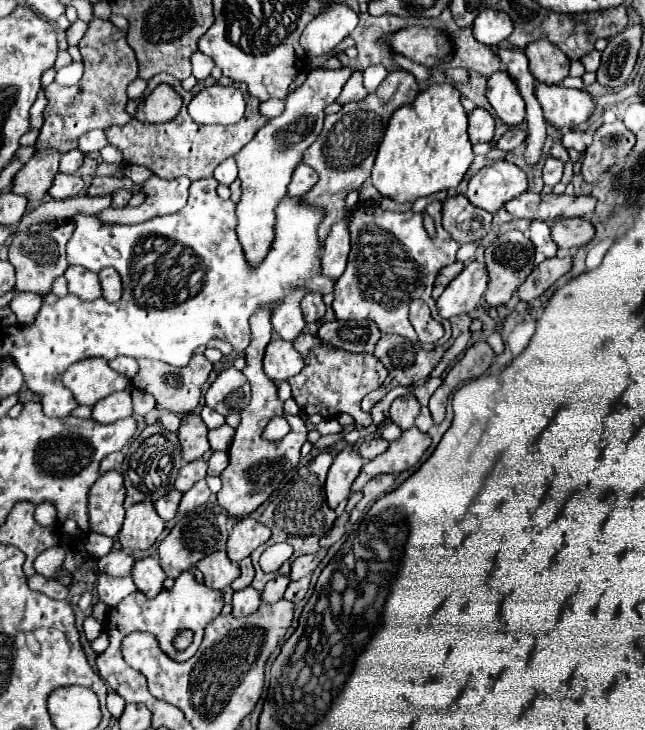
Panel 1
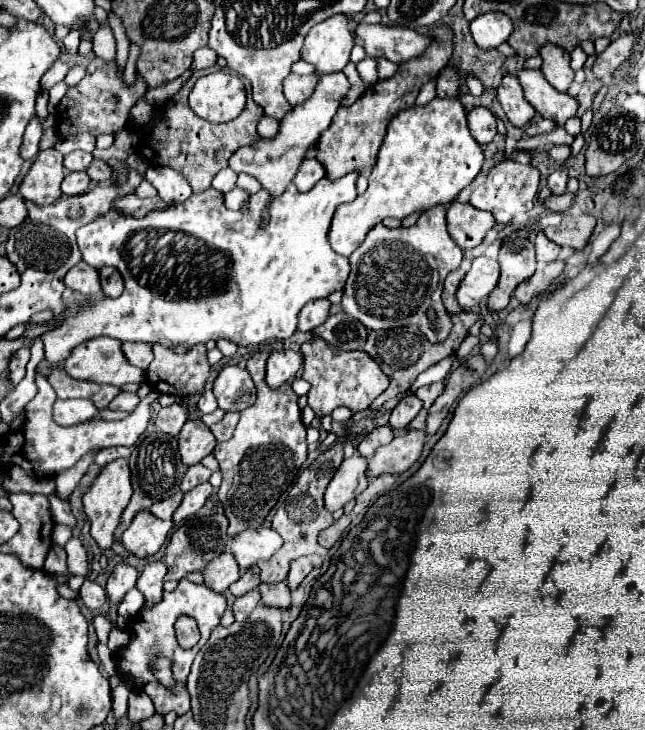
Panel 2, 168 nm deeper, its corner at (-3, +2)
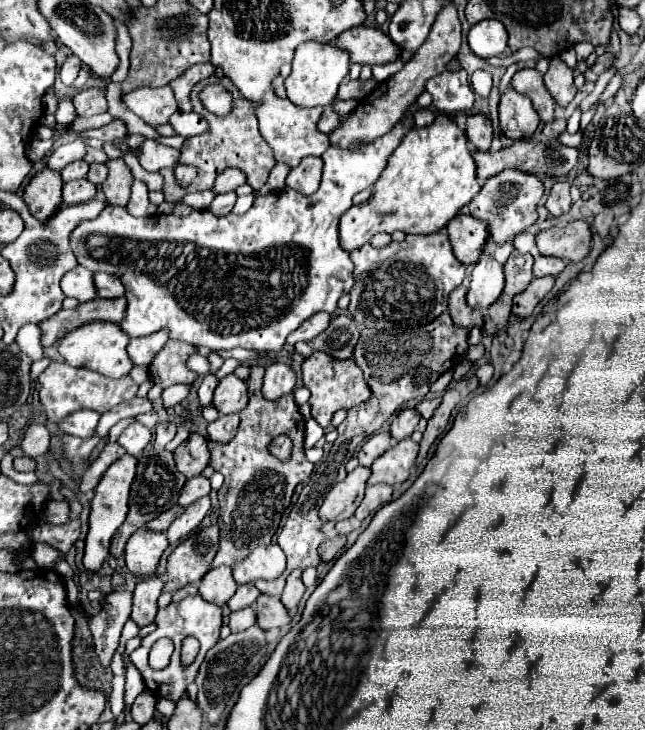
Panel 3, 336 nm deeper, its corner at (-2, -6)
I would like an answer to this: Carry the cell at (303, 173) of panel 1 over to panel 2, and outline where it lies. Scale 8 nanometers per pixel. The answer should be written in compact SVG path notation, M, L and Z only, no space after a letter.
M307 156L307 158L303 158L303 162L301 162L301 166L299 166L299 172L297 172L297 176L295 176L293 182L295 182L295 186L299 188L299 192L307 192L307 190L311 190L323 176L325 176L323 164L321 164L317 158Z

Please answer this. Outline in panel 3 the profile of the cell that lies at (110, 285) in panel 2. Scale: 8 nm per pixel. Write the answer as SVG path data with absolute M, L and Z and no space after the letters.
M102 272L94 274L94 286L96 286L100 298L120 298L120 296L124 296L122 282L112 274L102 274Z

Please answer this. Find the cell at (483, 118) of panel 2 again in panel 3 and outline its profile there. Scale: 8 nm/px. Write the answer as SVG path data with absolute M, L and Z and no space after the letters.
M474 114L466 120L466 136L480 150L486 152L492 142L492 122L486 114Z

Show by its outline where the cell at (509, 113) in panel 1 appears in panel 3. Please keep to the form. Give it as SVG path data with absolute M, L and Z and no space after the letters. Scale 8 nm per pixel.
M508 88L500 96L500 128L508 138L514 140L526 140L534 134L534 130L540 124L538 114L532 108L532 102L528 96L516 92L514 88Z

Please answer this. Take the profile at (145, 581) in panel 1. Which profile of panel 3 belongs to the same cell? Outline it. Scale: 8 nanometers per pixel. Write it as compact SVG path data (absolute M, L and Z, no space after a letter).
M158 576L144 578L136 584L130 618L138 626L148 626L148 624L154 622L154 616L156 616L156 610L158 610L156 602L158 602L158 596L162 592L162 586L164 586L164 580L158 578Z

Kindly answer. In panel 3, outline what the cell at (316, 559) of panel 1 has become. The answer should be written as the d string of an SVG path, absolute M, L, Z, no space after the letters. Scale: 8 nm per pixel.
M294 570L288 580L286 580L286 586L284 586L284 592L282 592L282 604L288 608L288 610L294 610L304 594L304 584L302 584L302 570Z

